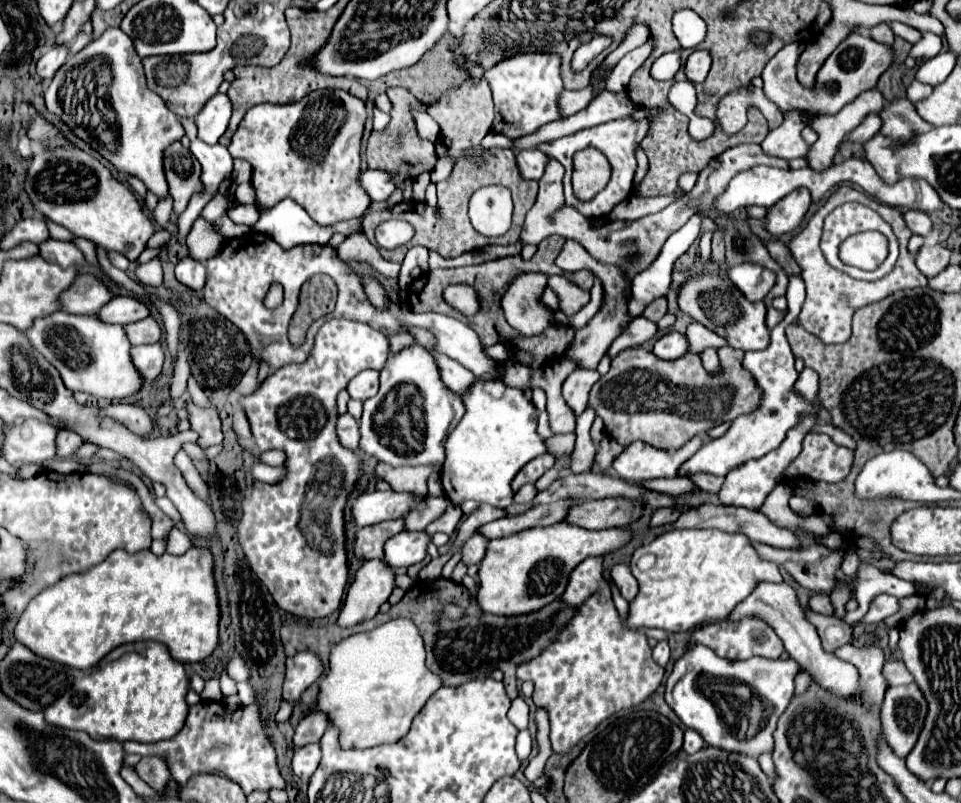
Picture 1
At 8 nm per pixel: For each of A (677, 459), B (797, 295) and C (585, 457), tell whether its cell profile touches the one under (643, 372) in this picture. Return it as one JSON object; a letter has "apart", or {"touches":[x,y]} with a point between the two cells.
{"A":{"touches":[663,448]},"B":{"touches":[757,386]},"C":{"touches":[592,410]}}

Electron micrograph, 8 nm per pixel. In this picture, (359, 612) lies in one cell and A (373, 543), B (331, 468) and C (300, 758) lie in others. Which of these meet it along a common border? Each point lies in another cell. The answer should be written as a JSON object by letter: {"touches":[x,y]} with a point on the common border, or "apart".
{"A":{"touches":[372,558]},"B":{"touches":[344,595]},"C":"apart"}

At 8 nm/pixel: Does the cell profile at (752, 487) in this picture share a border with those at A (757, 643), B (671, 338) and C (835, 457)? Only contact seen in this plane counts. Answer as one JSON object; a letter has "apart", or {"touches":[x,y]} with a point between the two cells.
{"A":"apart","B":"apart","C":{"touches":[796,456]}}

